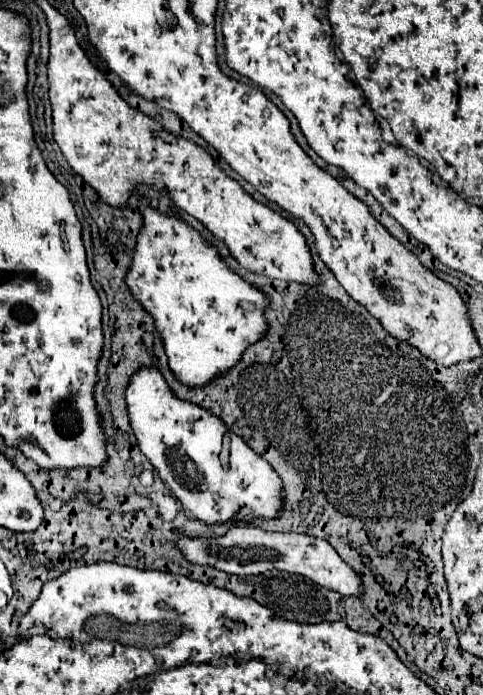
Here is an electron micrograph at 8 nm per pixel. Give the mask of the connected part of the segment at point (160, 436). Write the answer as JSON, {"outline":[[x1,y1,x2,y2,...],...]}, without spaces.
{"outline":[[140,366,134,372,134,378,130,378,126,388,126,408,140,450,152,462,154,470,184,510,188,510,194,518,214,524,226,520,252,520,260,516,274,518,278,514,282,508,282,480,274,468,262,456,254,454,254,450,250,450,240,436,224,426,216,414,202,406,192,406,192,402,180,400,170,386,166,386,166,380,158,374,156,366]]}

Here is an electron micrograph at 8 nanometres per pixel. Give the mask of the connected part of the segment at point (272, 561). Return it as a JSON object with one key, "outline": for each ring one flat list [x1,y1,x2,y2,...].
{"outline":[[232,524,224,536,216,536,216,538,182,536,178,538,176,548,184,554,188,562,200,564,200,566,212,566,226,574,250,576,250,574,260,574,266,570,284,570,292,574,302,574,310,578,312,582,324,588,336,590,344,596,360,594,360,586,362,586,356,572,338,556,338,552,332,548,330,542,322,538,312,538,306,534,264,532,262,528,256,528,252,524,246,524,246,526]]}

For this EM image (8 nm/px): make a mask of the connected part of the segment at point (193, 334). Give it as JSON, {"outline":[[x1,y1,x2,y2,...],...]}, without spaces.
{"outline":[[140,202,140,212,144,216,144,226,138,234,134,262,126,276,126,284,130,286,134,298,140,300,144,310,154,316,156,328,164,340,170,370,176,374,176,378,186,386,208,384,220,372,226,372,230,366,234,366,246,346,264,336,266,322,262,310,268,300,262,292,234,274,222,262,222,258,218,258,216,248,206,244,202,236,186,222,164,216,146,202]]}

